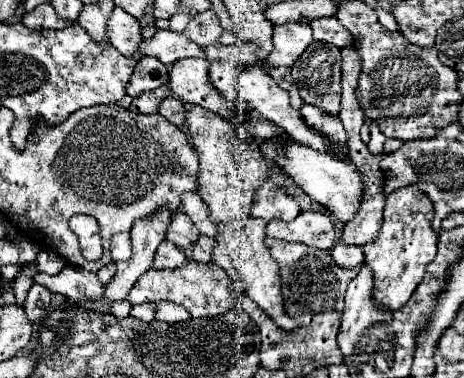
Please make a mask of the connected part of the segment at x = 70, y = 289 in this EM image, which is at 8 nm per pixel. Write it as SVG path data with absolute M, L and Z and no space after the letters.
M67 265L57 275L41 273L41 277L37 277L35 283L45 285L53 293L65 295L69 301L95 299L95 297L101 297L103 293L103 285L97 281L95 273L89 273L79 267L71 267L71 265Z

